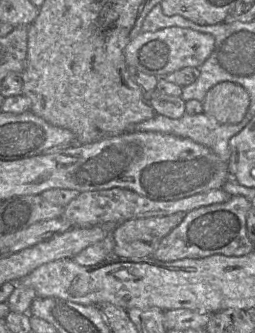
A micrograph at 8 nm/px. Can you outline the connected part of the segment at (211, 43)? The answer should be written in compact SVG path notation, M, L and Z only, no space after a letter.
M177 26L159 29L153 32L141 32L125 47L125 62L139 71L163 77L186 67L200 67L211 55L215 47L215 38L190 28Z

